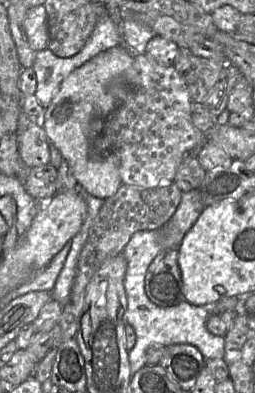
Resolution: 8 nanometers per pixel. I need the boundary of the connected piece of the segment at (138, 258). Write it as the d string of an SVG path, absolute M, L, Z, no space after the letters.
M198 189L182 192L180 203L172 218L162 227L155 230L141 230L132 235L122 250L127 261L127 270L124 277L124 288L127 297L127 308L124 313L125 324L129 324L135 331L136 342L128 351L129 362L134 372L147 364L146 351L152 344L186 343L196 346L205 359L223 358L225 354L225 337L210 333L206 322L211 315L206 307L195 306L187 300L176 306L159 307L154 304L145 292L145 276L153 259L163 250L178 249L184 236L193 226L204 208L201 194Z

